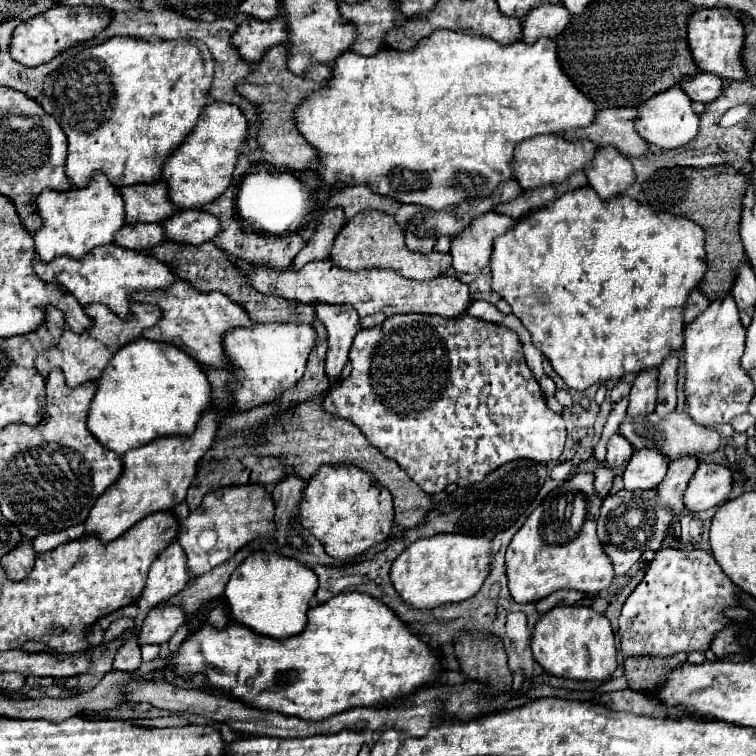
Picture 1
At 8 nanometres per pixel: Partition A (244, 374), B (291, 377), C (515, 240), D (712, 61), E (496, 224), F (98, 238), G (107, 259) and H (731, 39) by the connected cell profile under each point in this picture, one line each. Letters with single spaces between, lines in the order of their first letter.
A B
C
D H
E
F
G

